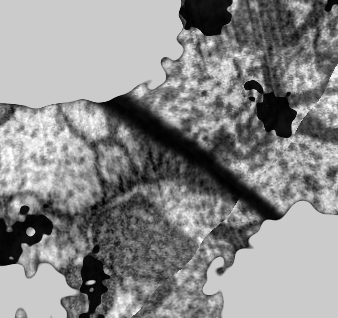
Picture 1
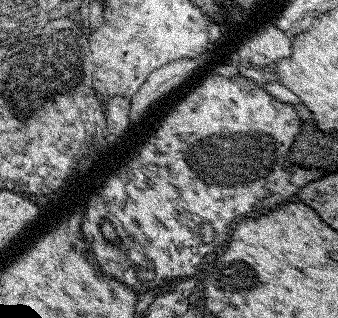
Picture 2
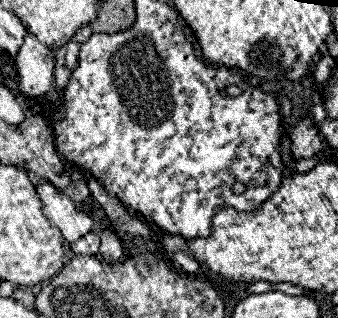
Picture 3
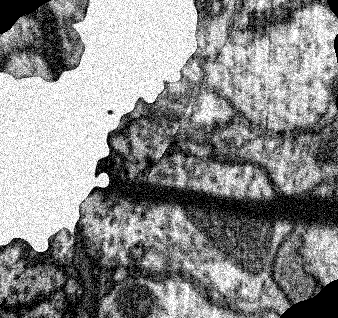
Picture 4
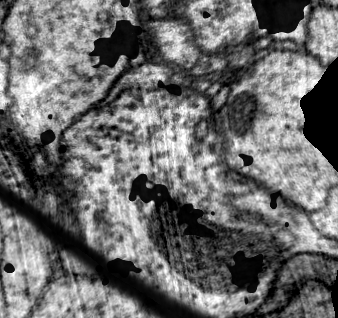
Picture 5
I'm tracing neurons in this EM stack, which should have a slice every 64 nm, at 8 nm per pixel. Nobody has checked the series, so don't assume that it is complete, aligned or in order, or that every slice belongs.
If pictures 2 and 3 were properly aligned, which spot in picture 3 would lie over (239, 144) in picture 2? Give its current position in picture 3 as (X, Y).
(129, 83)

